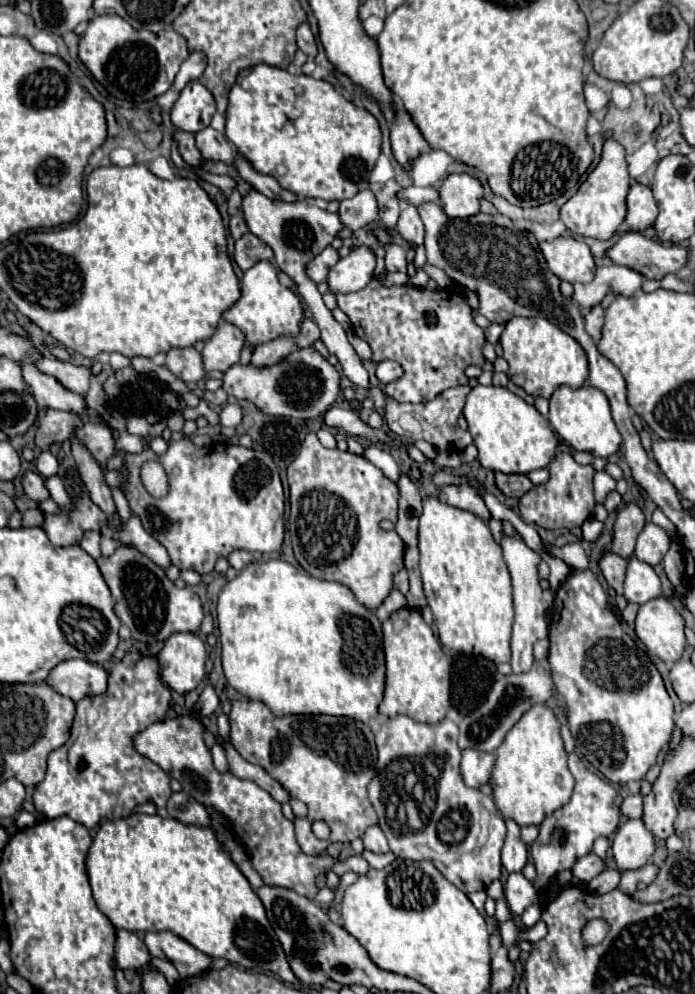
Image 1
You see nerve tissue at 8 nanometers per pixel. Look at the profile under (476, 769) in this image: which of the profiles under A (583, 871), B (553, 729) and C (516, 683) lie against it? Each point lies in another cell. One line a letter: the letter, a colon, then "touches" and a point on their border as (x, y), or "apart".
A: apart
B: touches (491, 769)
C: touches (477, 749)

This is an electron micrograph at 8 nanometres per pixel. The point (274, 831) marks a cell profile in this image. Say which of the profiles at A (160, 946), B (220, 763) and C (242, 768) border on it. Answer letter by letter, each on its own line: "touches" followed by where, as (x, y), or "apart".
A: apart
B: touches (213, 764)
C: touches (257, 784)

